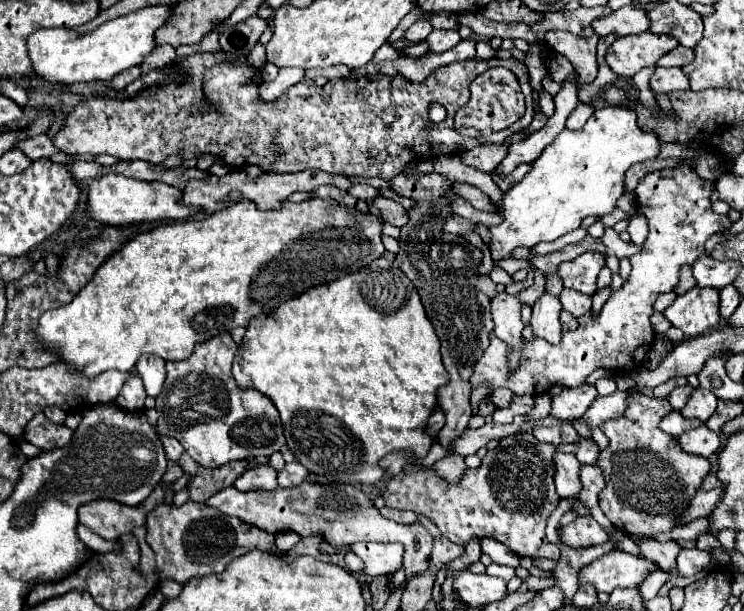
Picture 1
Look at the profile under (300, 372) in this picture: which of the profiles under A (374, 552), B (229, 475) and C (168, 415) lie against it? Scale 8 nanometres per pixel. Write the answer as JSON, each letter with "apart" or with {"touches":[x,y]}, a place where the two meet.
{"A":"apart","B":"apart","C":{"touches":[259,393]}}

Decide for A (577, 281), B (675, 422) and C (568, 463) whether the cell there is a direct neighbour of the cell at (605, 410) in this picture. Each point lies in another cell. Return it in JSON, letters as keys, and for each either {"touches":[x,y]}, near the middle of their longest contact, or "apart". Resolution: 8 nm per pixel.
{"A":"apart","B":"apart","C":"apart"}

